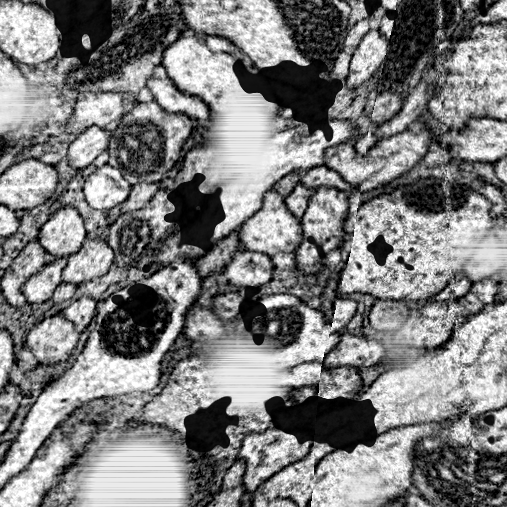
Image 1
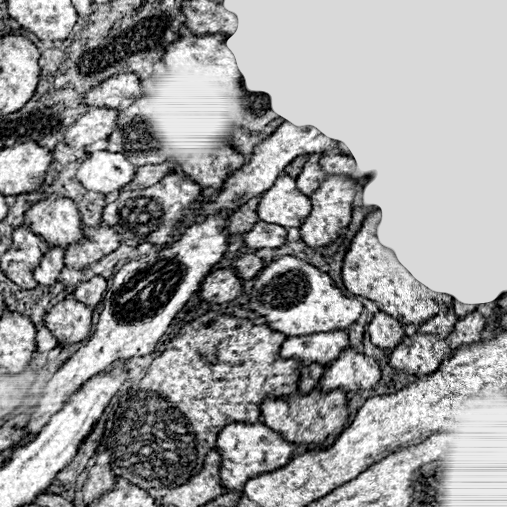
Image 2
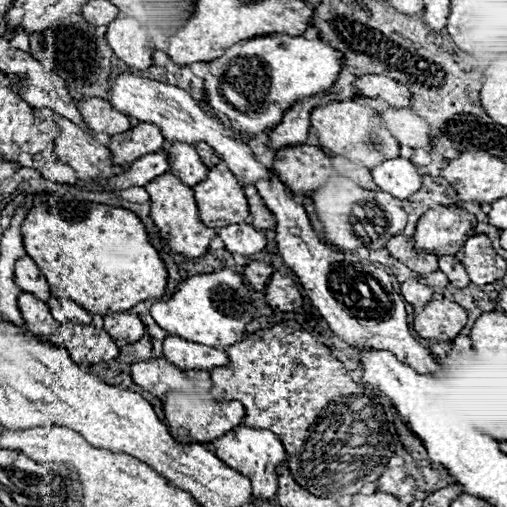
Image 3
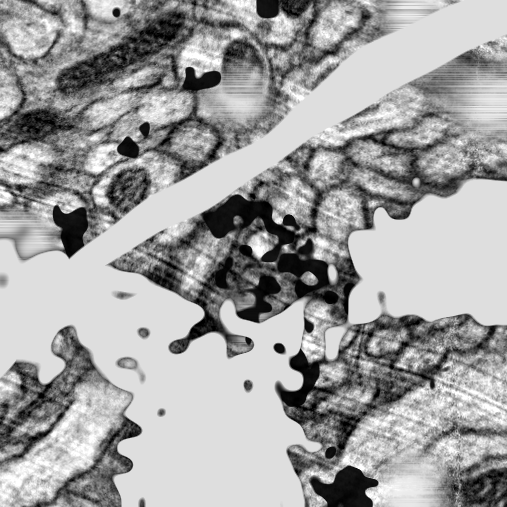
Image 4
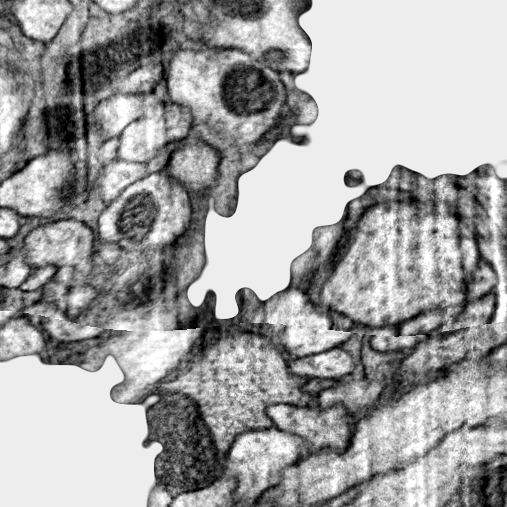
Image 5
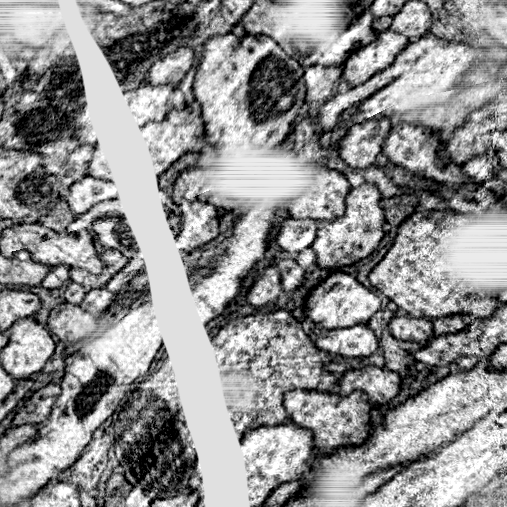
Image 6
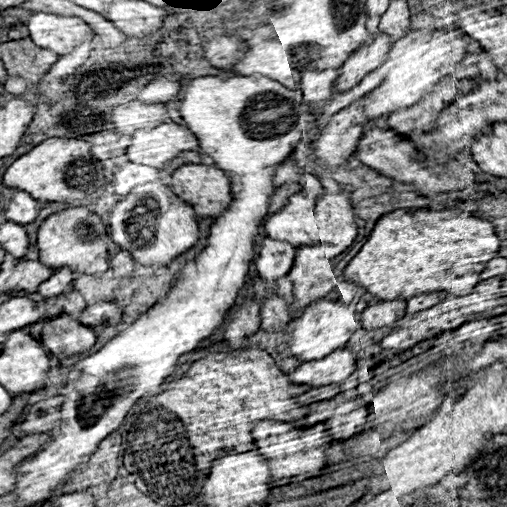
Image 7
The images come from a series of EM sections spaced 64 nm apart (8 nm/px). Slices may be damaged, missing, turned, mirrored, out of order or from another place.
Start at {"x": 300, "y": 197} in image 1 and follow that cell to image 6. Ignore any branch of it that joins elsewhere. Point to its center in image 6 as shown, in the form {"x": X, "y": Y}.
{"x": 360, "y": 149}

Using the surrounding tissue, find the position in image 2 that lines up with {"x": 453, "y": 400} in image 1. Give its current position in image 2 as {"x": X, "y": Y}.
{"x": 442, "y": 422}

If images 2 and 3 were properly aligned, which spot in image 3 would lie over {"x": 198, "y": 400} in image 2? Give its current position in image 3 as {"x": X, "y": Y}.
{"x": 297, "y": 408}

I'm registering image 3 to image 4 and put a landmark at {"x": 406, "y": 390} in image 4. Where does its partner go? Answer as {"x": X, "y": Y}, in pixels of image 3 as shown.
{"x": 104, "y": 381}

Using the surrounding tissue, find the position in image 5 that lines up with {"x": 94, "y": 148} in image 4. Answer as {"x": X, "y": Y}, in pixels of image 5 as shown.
{"x": 105, "y": 166}

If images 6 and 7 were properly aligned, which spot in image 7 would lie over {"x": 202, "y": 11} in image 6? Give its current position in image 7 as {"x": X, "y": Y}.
{"x": 179, "y": 53}

